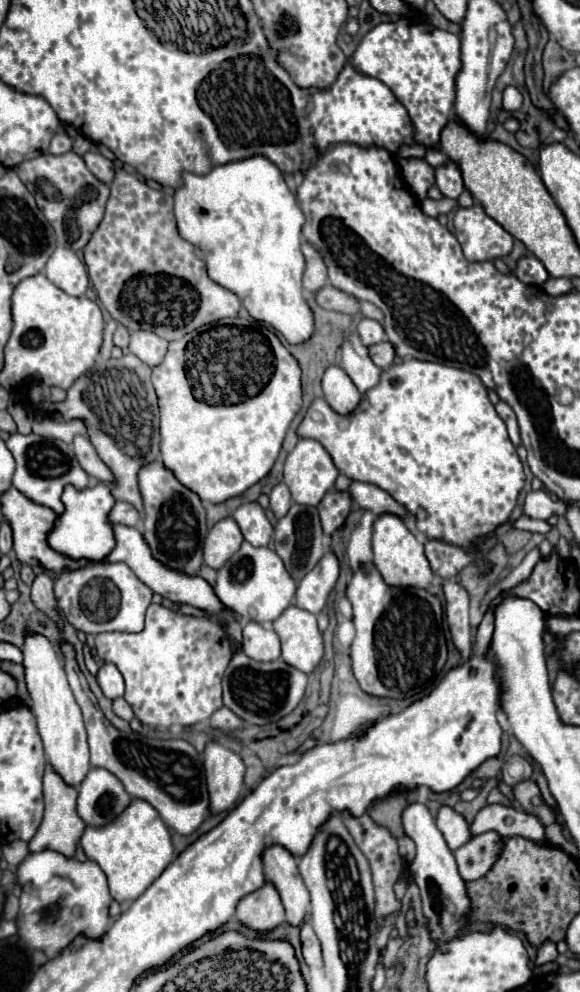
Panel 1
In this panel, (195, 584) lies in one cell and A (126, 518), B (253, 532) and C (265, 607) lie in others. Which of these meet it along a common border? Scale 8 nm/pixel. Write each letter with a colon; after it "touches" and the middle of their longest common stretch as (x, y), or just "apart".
A: touches (127, 525)
B: apart
C: touches (218, 598)

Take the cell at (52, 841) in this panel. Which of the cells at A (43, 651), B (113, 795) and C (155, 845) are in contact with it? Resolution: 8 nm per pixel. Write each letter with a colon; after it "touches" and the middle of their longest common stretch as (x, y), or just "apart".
A: touches (60, 777)
B: touches (77, 811)
C: touches (82, 834)

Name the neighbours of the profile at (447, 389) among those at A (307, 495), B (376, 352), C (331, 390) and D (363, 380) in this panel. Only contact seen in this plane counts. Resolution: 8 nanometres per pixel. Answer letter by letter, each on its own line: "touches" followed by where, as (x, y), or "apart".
A: touches (326, 451)
B: touches (391, 365)
C: touches (338, 412)
D: touches (376, 384)

